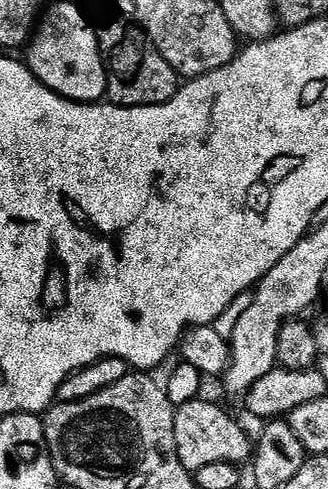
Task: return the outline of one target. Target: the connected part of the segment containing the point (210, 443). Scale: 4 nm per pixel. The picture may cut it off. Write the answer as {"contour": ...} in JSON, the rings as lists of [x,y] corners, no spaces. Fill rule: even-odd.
{"contour":[[[204,398],[187,401],[175,408],[173,414],[173,448],[181,465],[196,473],[211,462],[244,465],[251,456],[251,436],[244,432],[223,409]]]}

